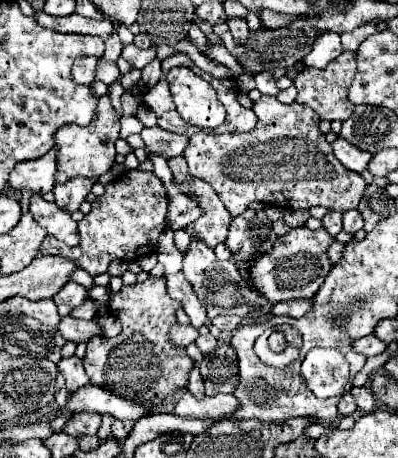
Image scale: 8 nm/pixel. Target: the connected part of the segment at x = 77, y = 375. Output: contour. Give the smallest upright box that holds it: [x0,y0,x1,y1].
[58,355,90,393]

